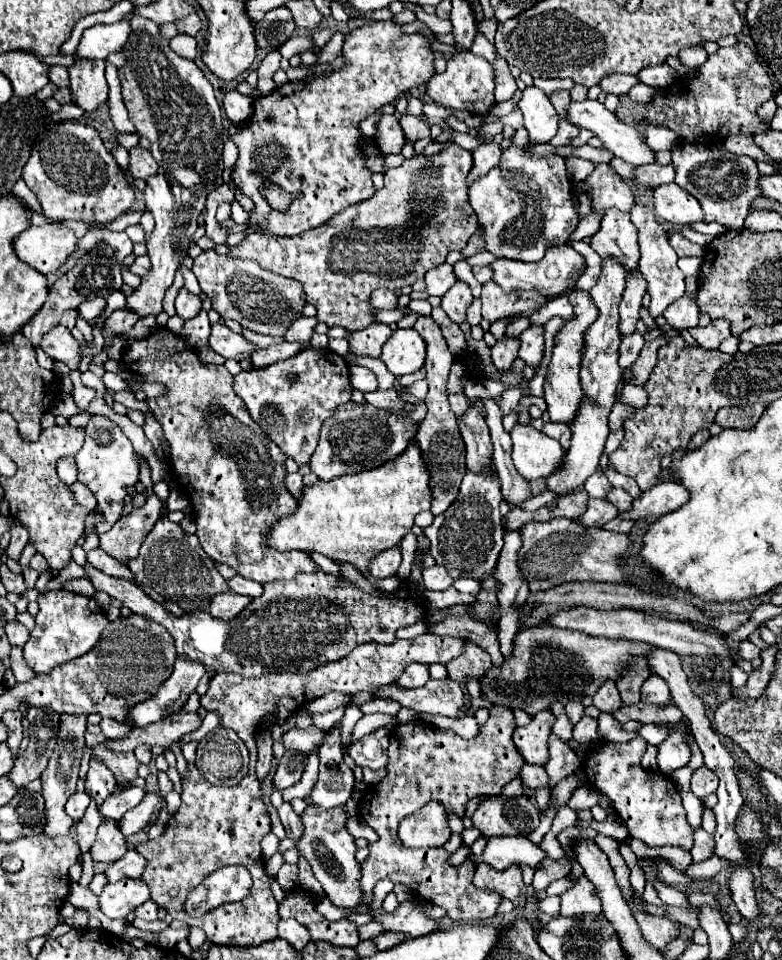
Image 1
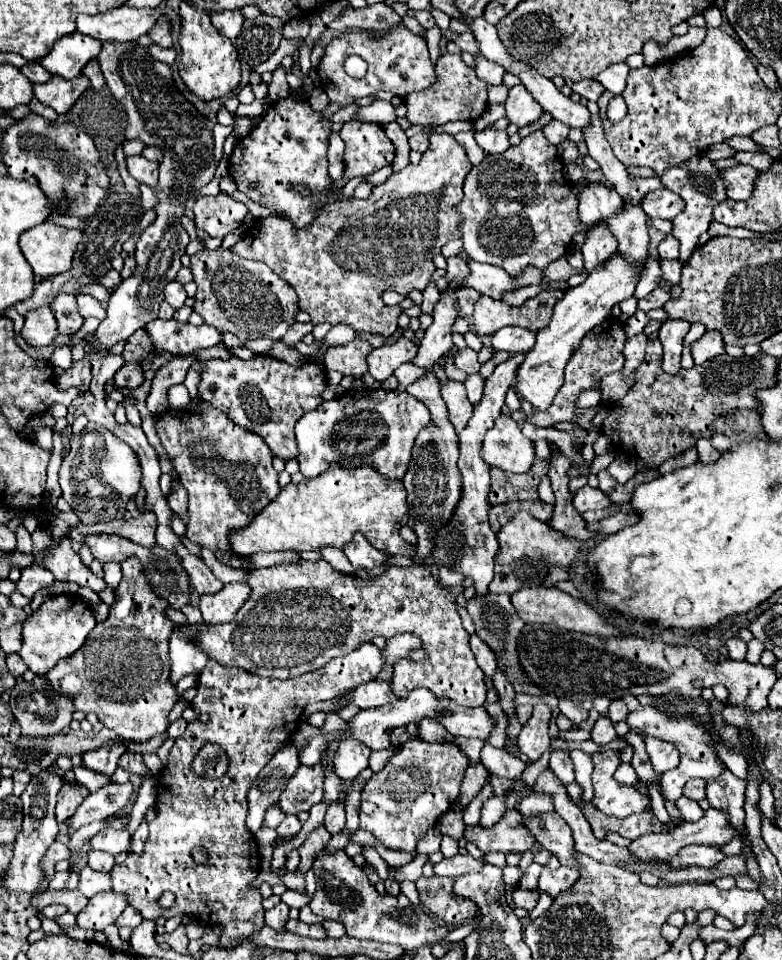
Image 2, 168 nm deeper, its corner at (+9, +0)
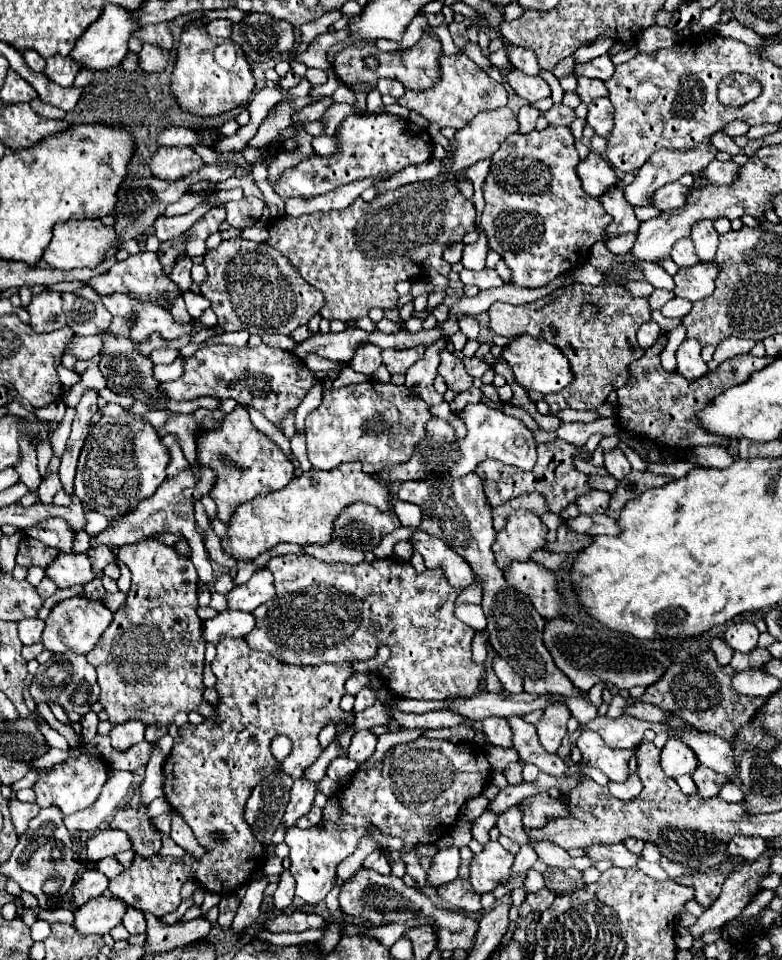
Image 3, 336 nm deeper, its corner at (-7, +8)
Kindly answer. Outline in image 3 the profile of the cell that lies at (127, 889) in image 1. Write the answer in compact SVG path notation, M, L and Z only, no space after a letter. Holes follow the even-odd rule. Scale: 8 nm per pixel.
M104 896L88 900L84 906L74 910L74 928L80 934L108 934L122 922L126 904L120 900L108 900Z

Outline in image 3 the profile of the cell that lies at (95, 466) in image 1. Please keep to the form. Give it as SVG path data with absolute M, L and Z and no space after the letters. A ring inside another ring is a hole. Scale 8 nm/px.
M104 416L90 430L80 452L74 494L106 518L120 518L156 492L160 482L166 478L168 462L170 452L150 422L130 416L128 422L120 424Z

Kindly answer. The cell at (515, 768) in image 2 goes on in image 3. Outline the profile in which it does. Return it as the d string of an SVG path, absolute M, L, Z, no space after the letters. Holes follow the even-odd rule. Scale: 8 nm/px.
M484 718L482 722L482 730L486 732L488 740L494 746L504 746L510 748L512 746L512 728L508 726L506 718Z

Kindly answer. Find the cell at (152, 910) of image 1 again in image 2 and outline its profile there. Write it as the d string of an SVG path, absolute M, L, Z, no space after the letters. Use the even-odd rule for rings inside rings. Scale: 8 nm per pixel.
M128 906L128 908L126 908L120 916L118 916L116 926L118 926L118 928L120 928L120 926L130 926L130 928L136 928L140 922L142 922L140 912L138 912L138 910L132 910L132 906Z

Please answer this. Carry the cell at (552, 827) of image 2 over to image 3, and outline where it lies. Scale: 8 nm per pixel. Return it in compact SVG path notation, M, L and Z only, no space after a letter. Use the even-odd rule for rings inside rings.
M546 792L530 796L518 806L522 810L522 824L526 828L542 828L548 822L546 818L564 818L568 814L564 800L554 800Z

